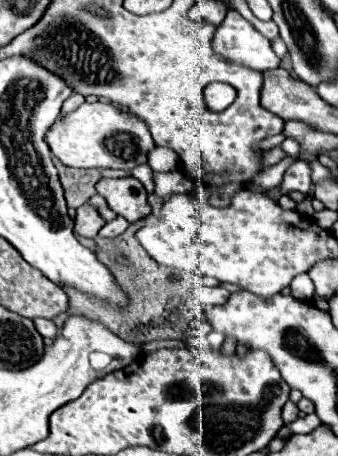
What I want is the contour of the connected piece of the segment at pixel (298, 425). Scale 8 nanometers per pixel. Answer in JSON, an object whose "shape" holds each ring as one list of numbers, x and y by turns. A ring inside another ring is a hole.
{"shape":[[308,414,308,416,298,416,294,422,284,424,286,428,290,428,292,434,302,434,302,432,312,432,316,426,320,424,316,414]]}

